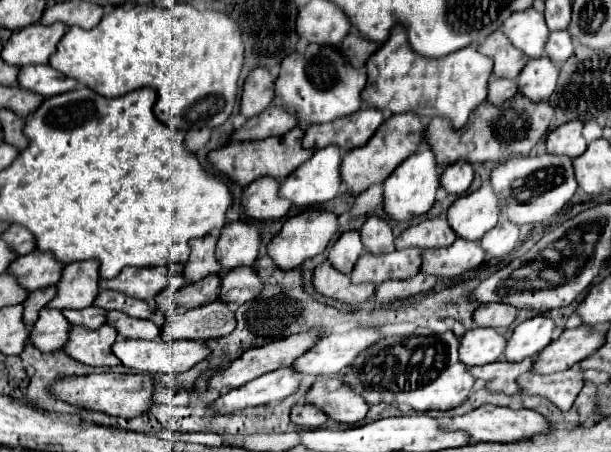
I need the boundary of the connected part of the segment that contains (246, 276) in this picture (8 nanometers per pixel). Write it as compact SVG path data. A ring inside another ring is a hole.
M238 266L224 274L222 278L222 294L220 300L234 304L244 304L248 300L254 300L264 288L264 282L254 266Z

